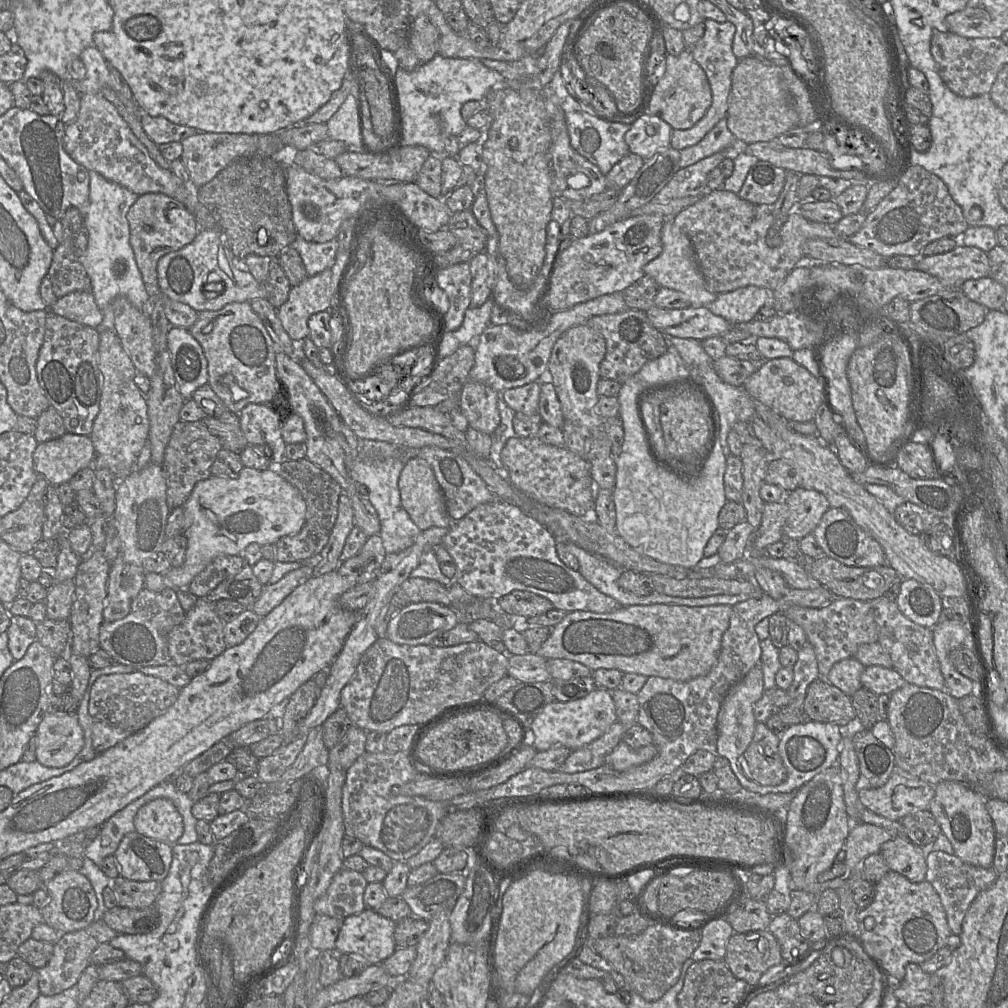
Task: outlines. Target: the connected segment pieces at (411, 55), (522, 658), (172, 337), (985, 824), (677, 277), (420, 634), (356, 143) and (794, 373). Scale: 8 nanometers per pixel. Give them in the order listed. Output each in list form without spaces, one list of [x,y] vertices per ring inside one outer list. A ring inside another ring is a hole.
[[[425,14],[418,15],[411,24],[406,43],[394,52],[399,68],[411,72],[439,53],[440,34]]]
[[[537,653],[511,655],[508,672],[510,676],[523,683],[546,682],[550,680],[547,659]]]
[[[171,326],[167,336],[171,364],[178,390],[185,400],[208,383],[208,364],[200,343],[190,330]]]
[[[946,780],[935,786],[935,795],[929,804],[930,812],[953,846],[954,855],[979,868],[992,867],[995,853],[995,830],[985,806],[985,799],[964,783]]]
[[[666,219],[663,224],[661,240],[662,253],[644,266],[644,273],[653,277],[660,287],[685,294],[690,302],[690,307],[708,307],[718,294],[707,290],[691,240],[673,224],[671,219]]]
[[[419,602],[401,608],[390,620],[386,637],[404,645],[430,645],[440,634],[454,628],[462,619],[449,606]]]
[[[349,94],[338,111],[326,123],[328,138],[342,141],[348,151],[364,151],[361,126],[360,126],[361,103],[358,98]]]
[[[791,357],[765,360],[745,380],[742,387],[751,398],[760,401],[788,421],[813,421],[818,407],[826,402],[824,378],[816,378]]]

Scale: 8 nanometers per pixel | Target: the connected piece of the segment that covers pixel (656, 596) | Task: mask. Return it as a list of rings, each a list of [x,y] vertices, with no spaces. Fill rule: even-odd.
[[[566,542],[565,545],[567,550],[578,559],[578,562],[579,562],[578,571],[581,573],[581,575],[593,586],[595,586],[600,592],[614,598],[622,606],[650,605],[650,604],[676,604],[676,605],[686,605],[690,607],[710,606],[710,605],[720,605],[720,604],[733,606],[737,603],[746,601],[750,598],[750,596],[746,594],[714,595],[714,596],[698,597],[698,598],[677,597],[677,596],[666,595],[655,590],[649,595],[639,596],[631,592],[625,591],[619,587],[617,580],[622,574],[622,571],[624,569],[620,568],[619,566],[609,562],[608,560],[600,556],[591,554],[585,551],[584,549],[578,547],[572,542]]]

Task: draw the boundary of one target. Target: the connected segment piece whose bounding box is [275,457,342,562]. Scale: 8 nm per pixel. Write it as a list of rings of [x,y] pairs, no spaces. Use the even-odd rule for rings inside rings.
[[[306,457],[297,460],[284,459],[276,468],[280,476],[297,488],[303,497],[306,503],[306,520],[297,534],[282,537],[275,543],[275,561],[304,562],[319,554],[327,544],[337,519],[342,489],[327,472]]]

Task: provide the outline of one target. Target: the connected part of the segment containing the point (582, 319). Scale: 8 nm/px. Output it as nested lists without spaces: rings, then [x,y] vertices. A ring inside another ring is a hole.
[[[614,292],[576,304],[568,309],[551,311],[544,321],[532,324],[532,327],[526,331],[517,330],[510,325],[489,325],[479,336],[469,380],[485,384],[499,393],[535,382],[548,369],[552,348],[565,331],[585,324],[594,316],[615,314],[627,309],[630,308],[625,303],[623,293]]]

